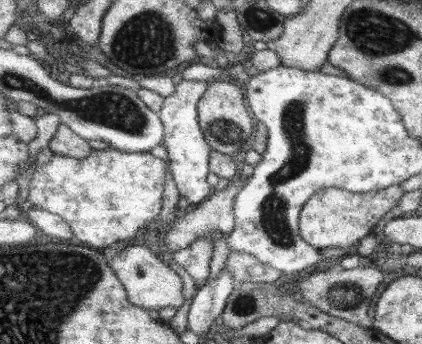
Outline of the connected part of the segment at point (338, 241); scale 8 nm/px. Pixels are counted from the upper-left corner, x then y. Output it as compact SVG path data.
M391 185L383 190L353 194L346 190L326 187L319 190L305 205L302 205L298 218L298 230L301 237L313 247L350 248L363 236L375 232L378 224L399 202L404 190L399 185Z

